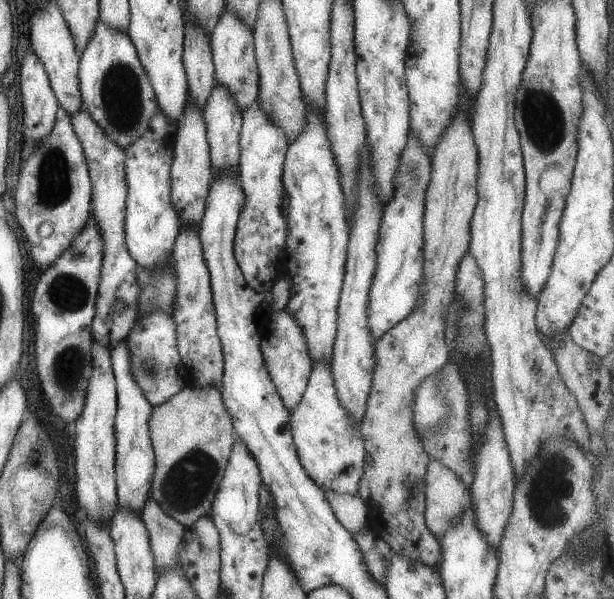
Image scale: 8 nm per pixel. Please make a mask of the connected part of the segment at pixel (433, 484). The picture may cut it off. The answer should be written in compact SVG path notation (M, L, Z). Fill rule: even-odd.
M430 459L424 474L424 523L429 532L441 537L455 517L470 508L468 486L437 459Z

